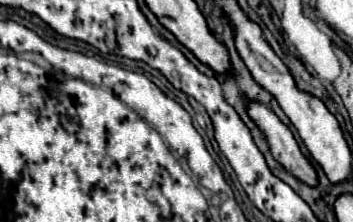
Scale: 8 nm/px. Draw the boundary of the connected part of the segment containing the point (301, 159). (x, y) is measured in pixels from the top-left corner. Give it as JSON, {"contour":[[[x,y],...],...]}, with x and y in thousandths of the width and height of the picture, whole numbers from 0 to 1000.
{"contour":[[[708,464],[703,518],[742,581],[776,716],[793,743],[805,743],[805,761],[816,761],[816,779],[844,797],[861,833],[895,842],[901,779],[884,752],[884,734],[867,716],[867,698],[850,680],[850,653],[833,626],[827,590],[759,482],[748,482],[737,464]]]}

